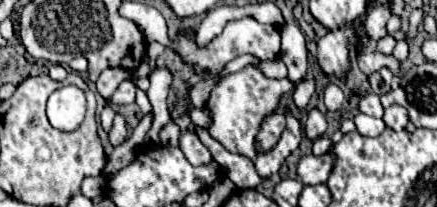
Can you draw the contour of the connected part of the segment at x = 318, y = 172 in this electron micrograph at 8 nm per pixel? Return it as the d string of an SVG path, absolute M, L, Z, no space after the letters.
M330 152L322 156L304 156L298 162L296 174L304 186L316 186L328 180L332 166L334 166L334 156Z

